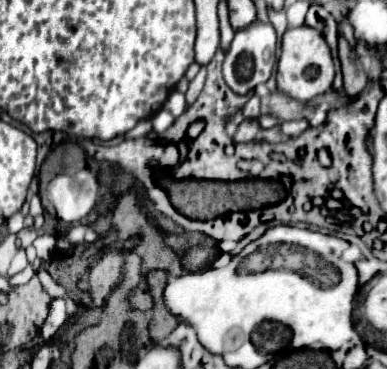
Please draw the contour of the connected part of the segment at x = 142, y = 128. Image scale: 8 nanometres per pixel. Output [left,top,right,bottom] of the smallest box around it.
[124,119,152,139]

